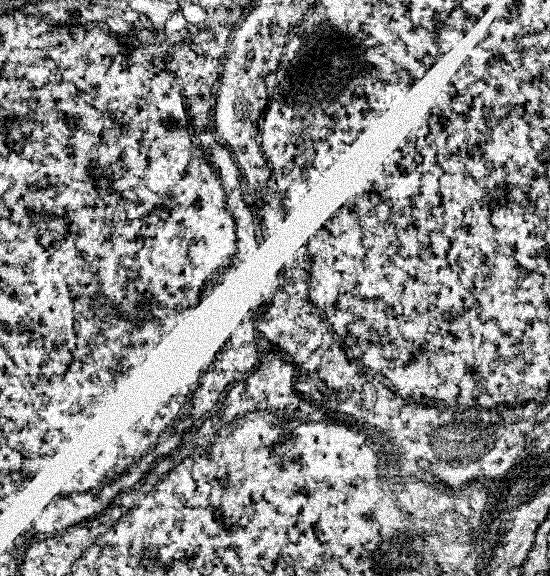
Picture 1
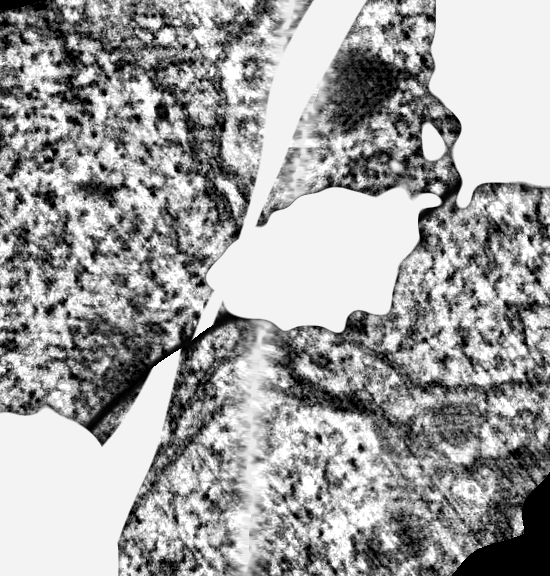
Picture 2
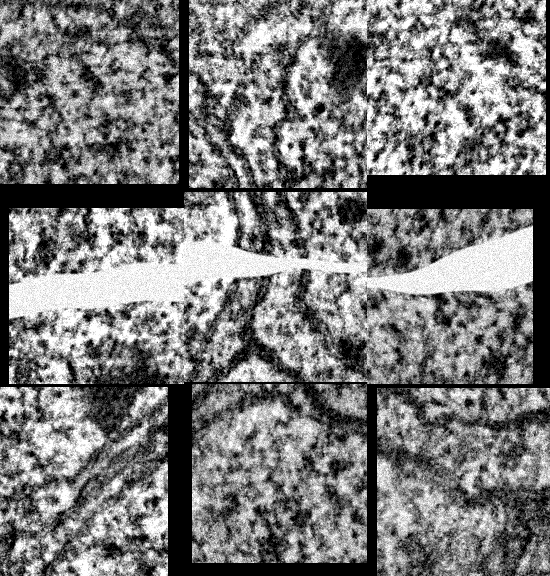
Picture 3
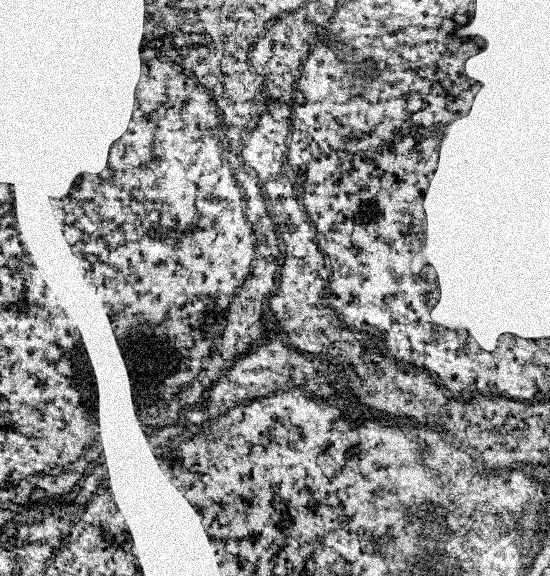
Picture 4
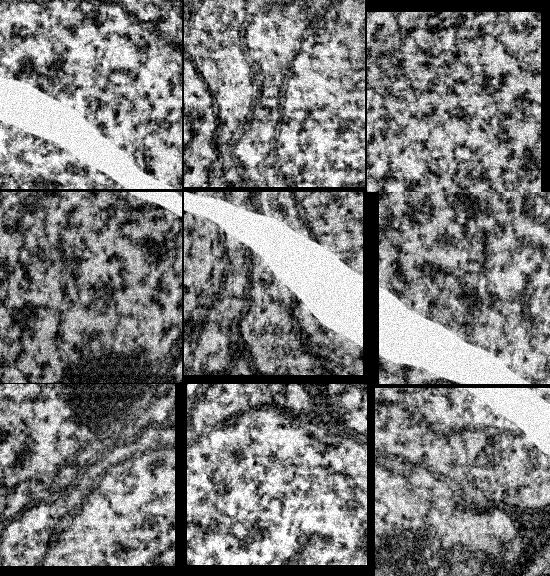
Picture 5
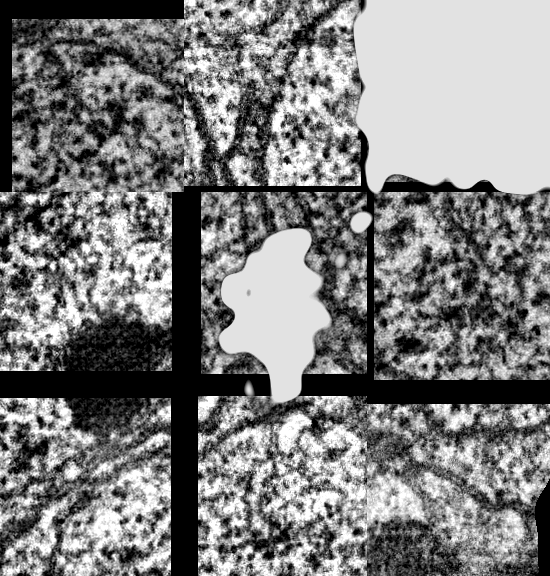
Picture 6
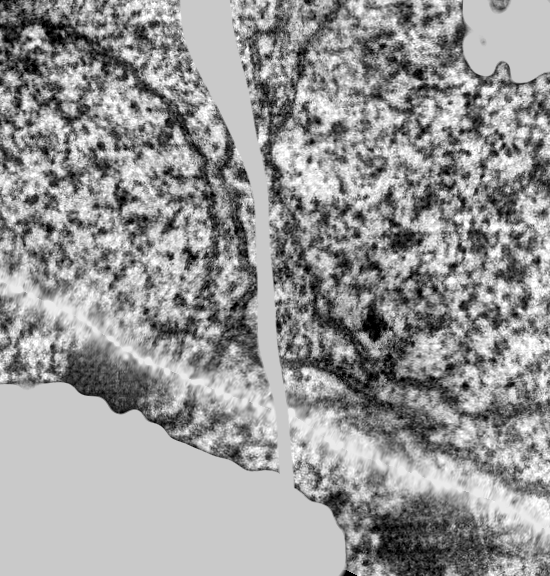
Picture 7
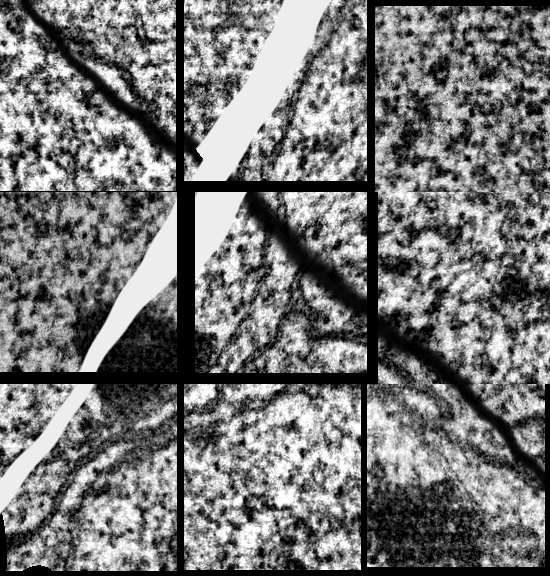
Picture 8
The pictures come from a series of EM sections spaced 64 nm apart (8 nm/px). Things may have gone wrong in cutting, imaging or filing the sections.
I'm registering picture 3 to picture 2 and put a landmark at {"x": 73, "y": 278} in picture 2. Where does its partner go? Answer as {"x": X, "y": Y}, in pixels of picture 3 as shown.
{"x": 92, "y": 266}

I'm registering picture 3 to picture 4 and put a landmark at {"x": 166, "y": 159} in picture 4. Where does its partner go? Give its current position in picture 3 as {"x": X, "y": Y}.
{"x": 145, "y": 136}

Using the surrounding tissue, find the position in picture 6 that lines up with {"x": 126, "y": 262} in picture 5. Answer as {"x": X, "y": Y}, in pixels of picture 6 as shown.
{"x": 122, "y": 240}

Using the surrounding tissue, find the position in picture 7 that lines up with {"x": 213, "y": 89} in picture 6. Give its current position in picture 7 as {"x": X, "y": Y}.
{"x": 192, "y": 94}

